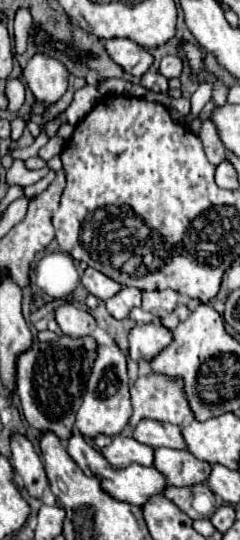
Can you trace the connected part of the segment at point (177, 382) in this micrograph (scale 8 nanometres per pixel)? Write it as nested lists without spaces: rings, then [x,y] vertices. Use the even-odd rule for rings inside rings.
[[[147,372],[137,378],[131,386],[131,404],[135,410],[131,416],[131,426],[143,418],[181,426],[193,416],[181,378],[169,378],[155,372]]]

